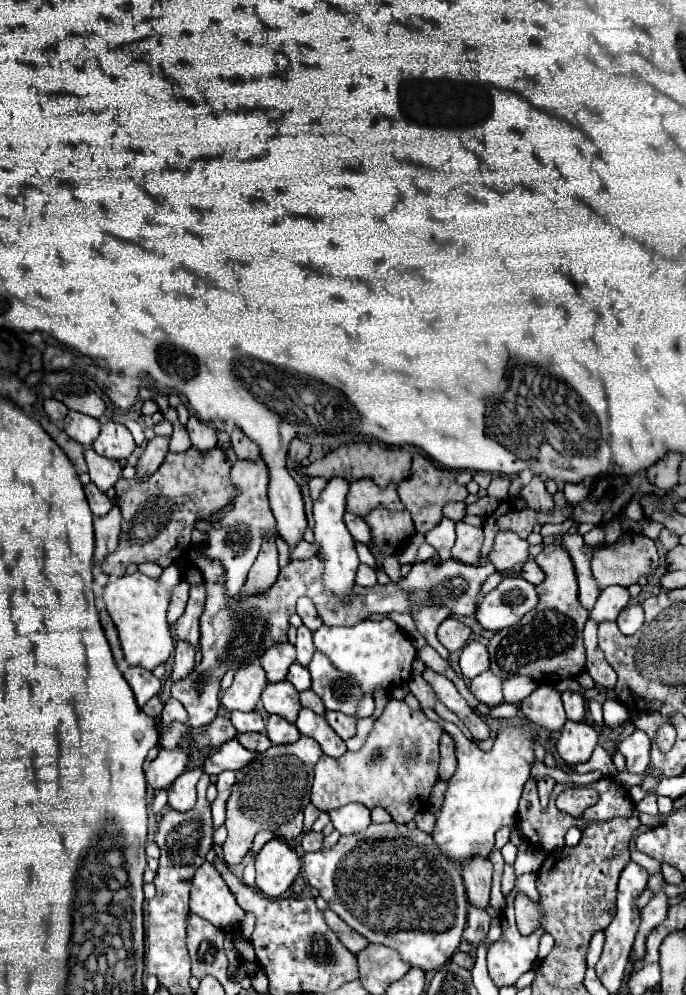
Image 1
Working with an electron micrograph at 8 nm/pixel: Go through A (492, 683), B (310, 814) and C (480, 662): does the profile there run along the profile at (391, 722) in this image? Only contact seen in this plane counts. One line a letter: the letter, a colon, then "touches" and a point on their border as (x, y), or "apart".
A: apart
B: touches (315, 806)
C: apart

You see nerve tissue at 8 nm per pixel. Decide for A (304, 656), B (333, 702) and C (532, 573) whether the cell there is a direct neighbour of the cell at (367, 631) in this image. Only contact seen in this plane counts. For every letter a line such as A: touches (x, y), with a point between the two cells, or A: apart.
A: touches (313, 642)
B: touches (346, 674)
C: apart

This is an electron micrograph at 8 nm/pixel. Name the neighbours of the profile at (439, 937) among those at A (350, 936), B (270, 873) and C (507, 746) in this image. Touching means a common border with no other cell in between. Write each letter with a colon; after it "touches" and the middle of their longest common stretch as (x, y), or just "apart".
A: touches (348, 925)
B: touches (302, 865)
C: touches (443, 851)

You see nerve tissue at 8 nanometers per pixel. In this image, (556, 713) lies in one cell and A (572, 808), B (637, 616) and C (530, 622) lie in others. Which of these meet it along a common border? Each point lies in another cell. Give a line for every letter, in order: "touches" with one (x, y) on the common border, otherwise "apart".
A: apart
B: apart
C: touches (547, 682)

